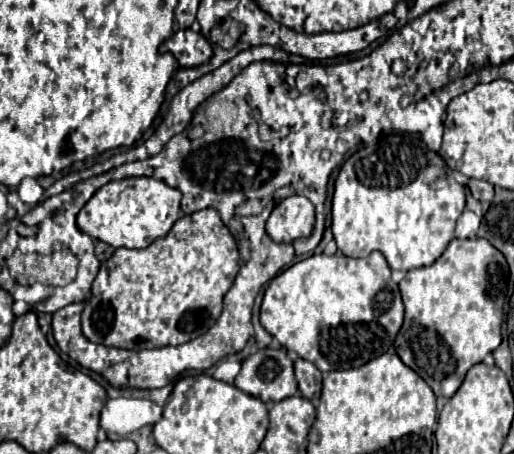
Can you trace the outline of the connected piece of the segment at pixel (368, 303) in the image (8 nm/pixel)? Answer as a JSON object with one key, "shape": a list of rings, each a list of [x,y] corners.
{"shape":[[[372,252],[366,258],[348,258],[348,256],[326,256],[314,254],[306,260],[296,262],[288,270],[280,272],[266,288],[260,322],[286,350],[296,352],[300,358],[312,362],[320,372],[330,370],[348,370],[370,362],[384,354],[404,320],[404,306],[398,292],[398,284],[390,278],[390,266],[380,252]]]}

